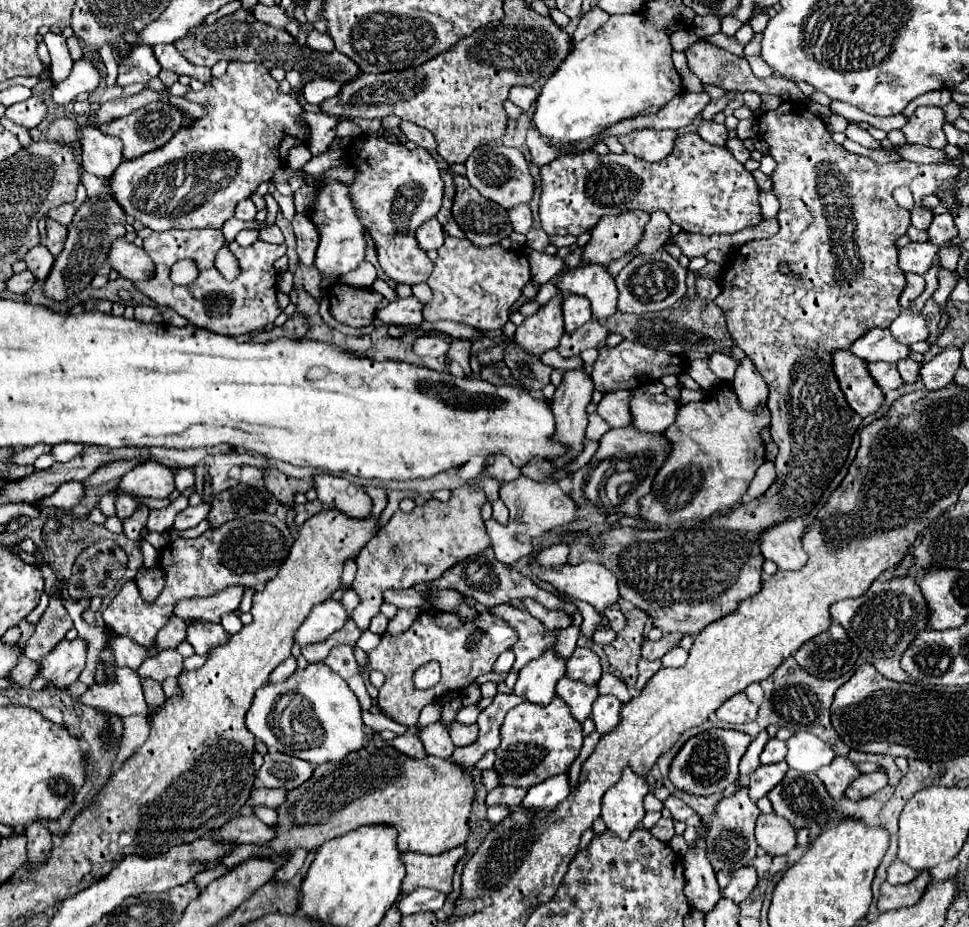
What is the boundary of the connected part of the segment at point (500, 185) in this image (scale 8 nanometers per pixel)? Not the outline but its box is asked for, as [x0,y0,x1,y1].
[465,146,533,210]

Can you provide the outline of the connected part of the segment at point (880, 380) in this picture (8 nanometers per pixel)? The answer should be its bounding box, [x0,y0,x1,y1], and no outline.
[869,362,905,392]

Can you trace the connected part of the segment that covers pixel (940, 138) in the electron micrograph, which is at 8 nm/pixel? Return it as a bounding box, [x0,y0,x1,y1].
[903,106,947,148]

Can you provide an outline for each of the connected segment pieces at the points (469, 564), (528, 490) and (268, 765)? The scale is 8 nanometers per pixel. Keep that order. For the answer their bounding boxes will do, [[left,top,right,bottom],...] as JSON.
[[431,552,571,612],[501,476,579,538],[257,752,313,790]]

